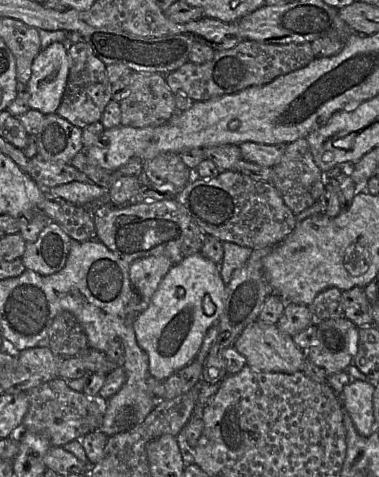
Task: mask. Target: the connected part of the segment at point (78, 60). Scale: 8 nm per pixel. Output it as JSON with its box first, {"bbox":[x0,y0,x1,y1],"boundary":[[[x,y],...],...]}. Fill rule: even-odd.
{"bbox":[56,41,112,129],"boundary":[[[85,41],[72,43],[68,48],[68,58],[70,68],[67,84],[56,114],[83,129],[101,120],[106,106],[112,99],[106,64],[94,54]]]}

